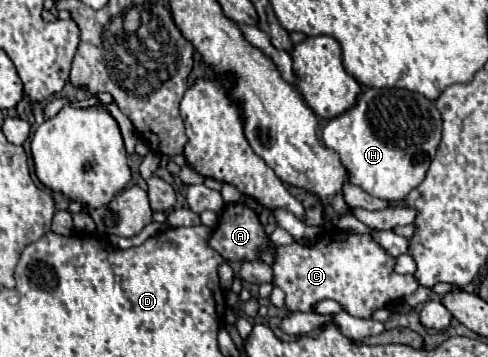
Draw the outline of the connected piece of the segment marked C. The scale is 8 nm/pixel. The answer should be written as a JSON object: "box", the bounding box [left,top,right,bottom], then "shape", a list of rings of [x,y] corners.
{"box":[273,229,419,319],"shape":[[[331,229],[325,231],[317,243],[313,245],[299,245],[291,243],[285,247],[275,249],[273,253],[273,281],[285,291],[285,305],[289,313],[297,311],[311,311],[311,307],[317,301],[323,299],[333,299],[343,305],[343,309],[353,315],[353,317],[365,317],[369,319],[371,311],[385,307],[389,301],[403,299],[411,295],[419,285],[413,275],[399,275],[395,273],[395,257],[387,255],[369,235],[359,235],[359,233],[345,233],[341,229]]]}

